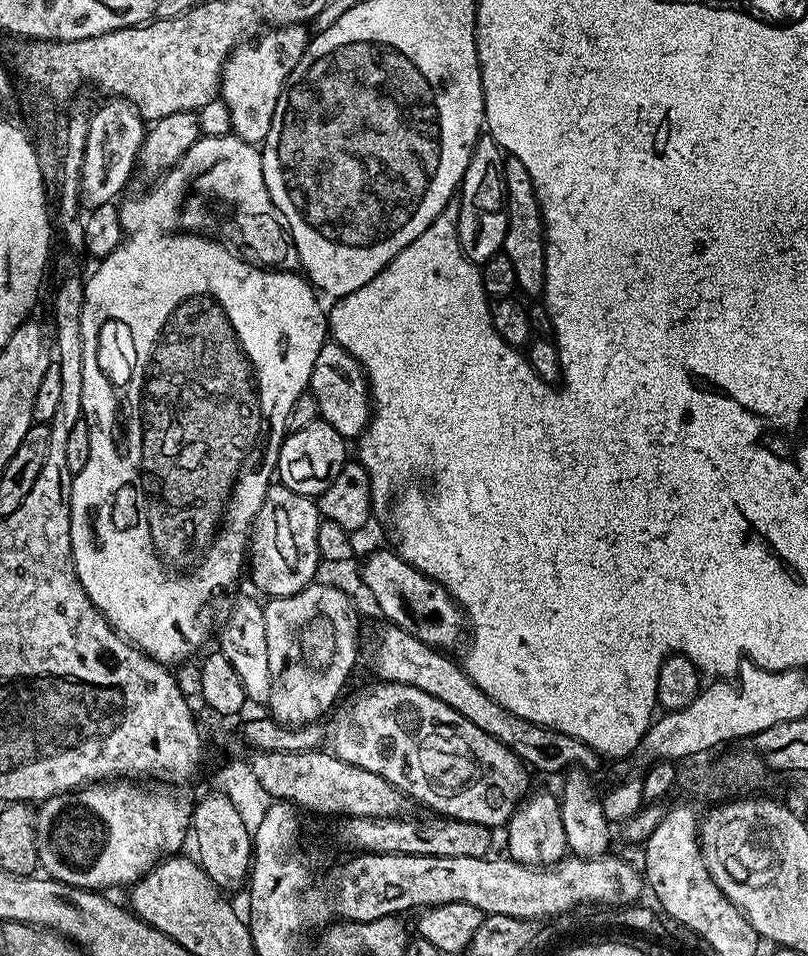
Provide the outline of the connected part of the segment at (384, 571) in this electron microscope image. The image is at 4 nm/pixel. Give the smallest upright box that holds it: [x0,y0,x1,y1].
[360,551,466,650]

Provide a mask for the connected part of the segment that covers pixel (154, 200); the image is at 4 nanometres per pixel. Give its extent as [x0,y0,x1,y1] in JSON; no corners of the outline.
[119,134,298,270]

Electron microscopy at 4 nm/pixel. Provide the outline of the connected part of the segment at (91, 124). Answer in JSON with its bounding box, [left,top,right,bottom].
[80,98,146,210]

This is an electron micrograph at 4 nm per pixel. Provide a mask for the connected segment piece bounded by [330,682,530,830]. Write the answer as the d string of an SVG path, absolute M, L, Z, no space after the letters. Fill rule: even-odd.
M376 682L365 696L358 697L337 718L332 732L330 728L330 744L331 740L330 748L337 758L386 778L386 782L402 790L409 801L425 804L432 811L429 813L440 818L465 820L500 830L530 792L530 772L523 760L502 746L498 738L490 738L486 730L478 730L470 718L458 714L458 710L450 710L446 702L438 702L438 698L414 686Z

